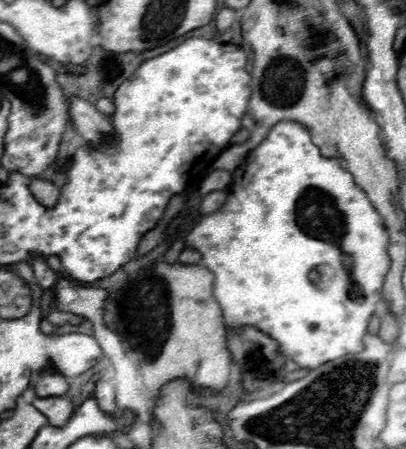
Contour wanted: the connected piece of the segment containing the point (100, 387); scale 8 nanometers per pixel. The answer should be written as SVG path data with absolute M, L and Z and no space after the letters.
M98 383L96 385L96 401L100 405L100 409L108 415L116 413L116 403L114 403L114 389L108 389L106 383Z

